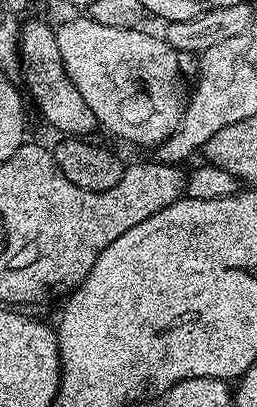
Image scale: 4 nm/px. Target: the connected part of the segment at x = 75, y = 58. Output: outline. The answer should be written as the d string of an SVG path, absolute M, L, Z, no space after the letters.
M82 16L58 23L55 26L55 35L65 72L69 80L73 80L77 92L81 92L85 104L93 108L96 123L127 142L158 148L183 119L183 109L189 101L189 90L188 87L183 87L183 70L179 67L180 51L174 50L166 37L159 35L158 38L155 34L146 34L144 30L106 27L95 23L88 16Z

